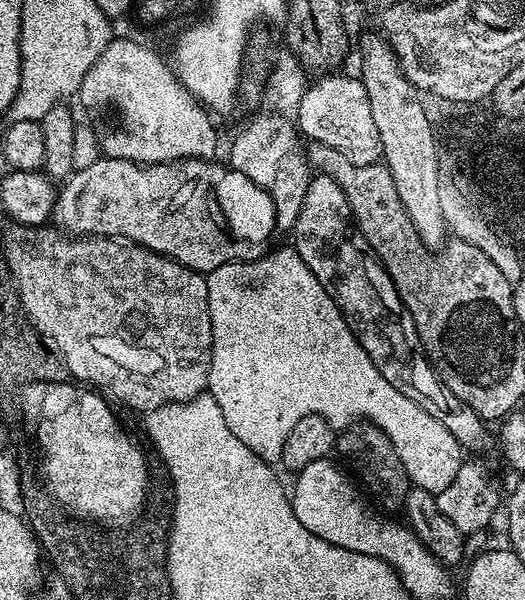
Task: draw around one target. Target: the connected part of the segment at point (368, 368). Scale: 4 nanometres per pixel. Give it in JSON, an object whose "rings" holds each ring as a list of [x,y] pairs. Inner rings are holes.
{"rings":[[[288,245],[281,251],[266,256],[265,259],[259,259],[227,263],[218,269],[207,272],[206,275],[208,300],[210,301],[210,321],[212,322],[212,360],[210,361],[206,391],[207,394],[214,397],[214,401],[218,401],[218,409],[222,409],[222,417],[226,417],[226,425],[230,425],[230,433],[234,433],[234,437],[238,437],[238,441],[242,441],[242,445],[246,445],[246,449],[250,449],[258,458],[265,461],[276,461],[279,460],[282,453],[286,433],[290,433],[290,429],[294,429],[295,423],[302,421],[302,417],[317,415],[320,419],[325,419],[333,429],[343,429],[351,427],[353,423],[367,421],[373,423],[375,427],[383,429],[402,461],[404,472],[407,473],[409,480],[415,486],[433,493],[446,489],[446,485],[450,485],[450,481],[454,481],[454,473],[458,473],[462,462],[460,443],[454,441],[454,436],[438,421],[434,421],[434,417],[430,417],[430,413],[426,413],[426,409],[414,405],[414,401],[410,401],[410,397],[402,397],[402,393],[398,393],[398,389],[394,389],[394,385],[390,385],[390,381],[386,381],[386,377],[382,377],[382,373],[378,373],[374,361],[370,361],[366,349],[362,349],[362,345],[354,337],[350,325],[346,325],[344,314],[340,312],[338,305],[326,293],[326,289],[322,289],[318,277],[314,277],[314,273],[310,273],[310,269],[306,269],[306,261],[302,261],[302,257],[296,251],[295,246]]]}

